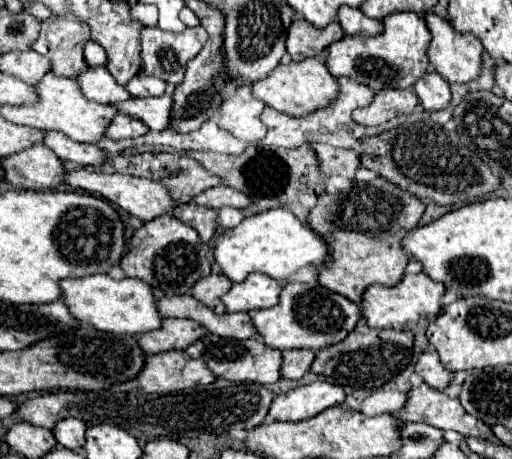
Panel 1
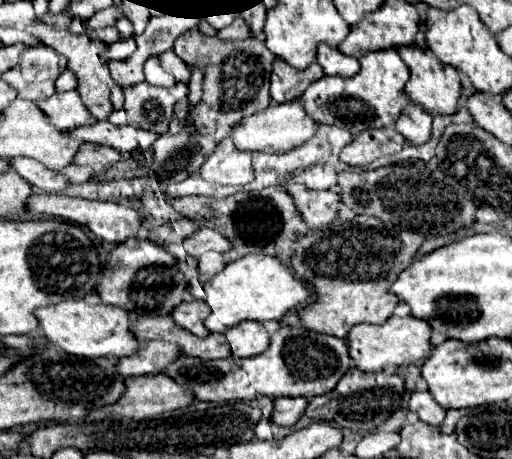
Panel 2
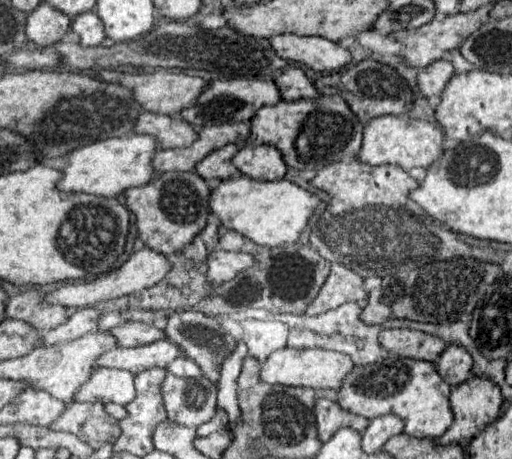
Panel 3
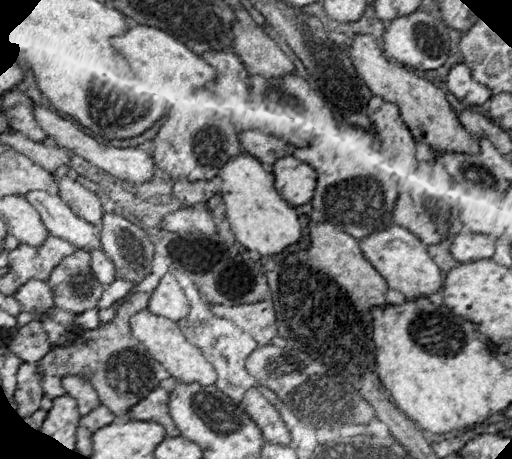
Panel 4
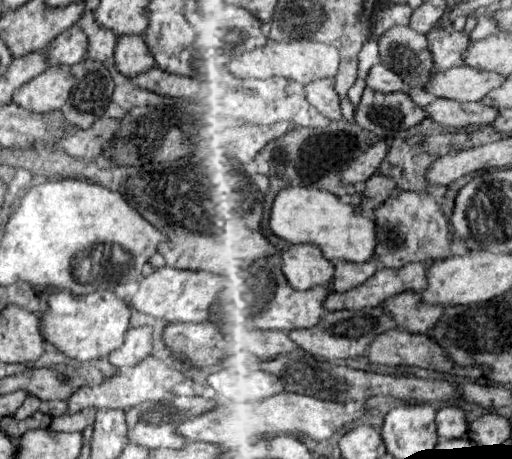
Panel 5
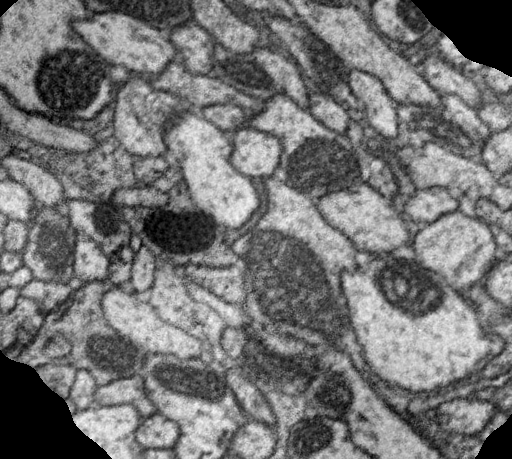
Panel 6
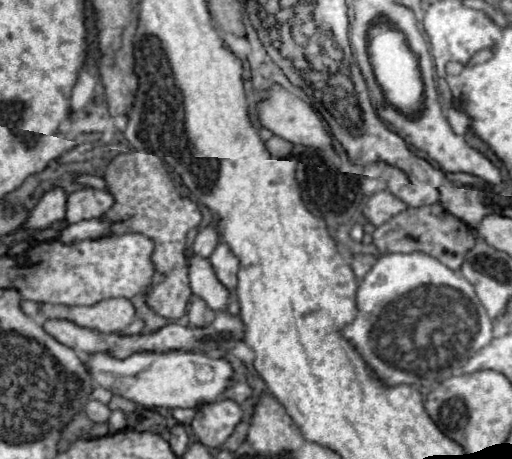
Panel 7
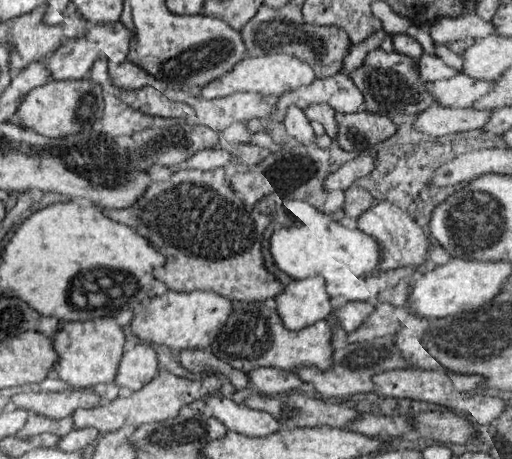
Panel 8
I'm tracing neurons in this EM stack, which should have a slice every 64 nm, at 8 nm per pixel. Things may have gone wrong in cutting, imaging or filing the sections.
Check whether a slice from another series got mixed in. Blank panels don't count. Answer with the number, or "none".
7

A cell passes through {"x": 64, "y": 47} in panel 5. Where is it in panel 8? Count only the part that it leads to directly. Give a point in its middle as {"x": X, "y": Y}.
{"x": 76, "y": 58}

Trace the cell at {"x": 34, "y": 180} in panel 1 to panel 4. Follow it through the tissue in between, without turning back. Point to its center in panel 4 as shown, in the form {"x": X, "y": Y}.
{"x": 21, "y": 109}

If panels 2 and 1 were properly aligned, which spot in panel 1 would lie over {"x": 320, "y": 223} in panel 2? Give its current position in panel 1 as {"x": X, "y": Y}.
{"x": 329, "y": 179}

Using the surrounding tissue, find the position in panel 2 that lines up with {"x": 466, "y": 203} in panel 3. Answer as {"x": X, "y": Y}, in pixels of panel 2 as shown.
{"x": 439, "y": 277}

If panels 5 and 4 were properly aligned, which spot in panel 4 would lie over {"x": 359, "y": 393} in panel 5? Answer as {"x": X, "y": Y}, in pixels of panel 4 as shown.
{"x": 314, "y": 43}

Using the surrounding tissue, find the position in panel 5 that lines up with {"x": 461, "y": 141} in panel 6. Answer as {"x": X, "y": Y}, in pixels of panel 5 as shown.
{"x": 154, "y": 413}

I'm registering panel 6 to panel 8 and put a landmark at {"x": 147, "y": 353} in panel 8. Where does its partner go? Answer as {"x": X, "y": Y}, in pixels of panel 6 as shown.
{"x": 406, "y": 208}

